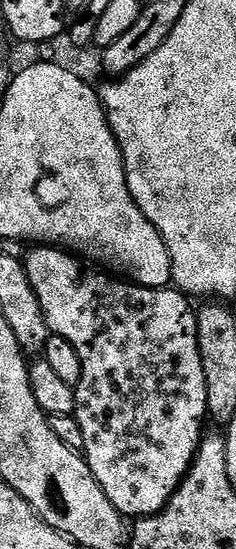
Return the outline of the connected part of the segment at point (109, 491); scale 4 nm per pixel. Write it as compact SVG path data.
M32 247L28 257L23 258L26 275L30 275L30 287L38 295L38 303L42 303L42 315L46 315L49 330L55 336L74 343L74 351L78 351L78 359L82 359L82 379L76 384L76 411L78 427L82 427L82 439L86 439L83 456L86 458L94 479L106 491L106 499L114 503L120 516L125 519L152 517L164 512L170 503L174 491L182 483L182 479L192 466L192 460L205 436L204 421L208 417L206 407L206 371L202 371L202 351L198 351L198 323L193 302L175 287L166 289L151 289L141 285L133 285L127 279L109 275L91 264L85 263L79 256L73 255L59 247Z

